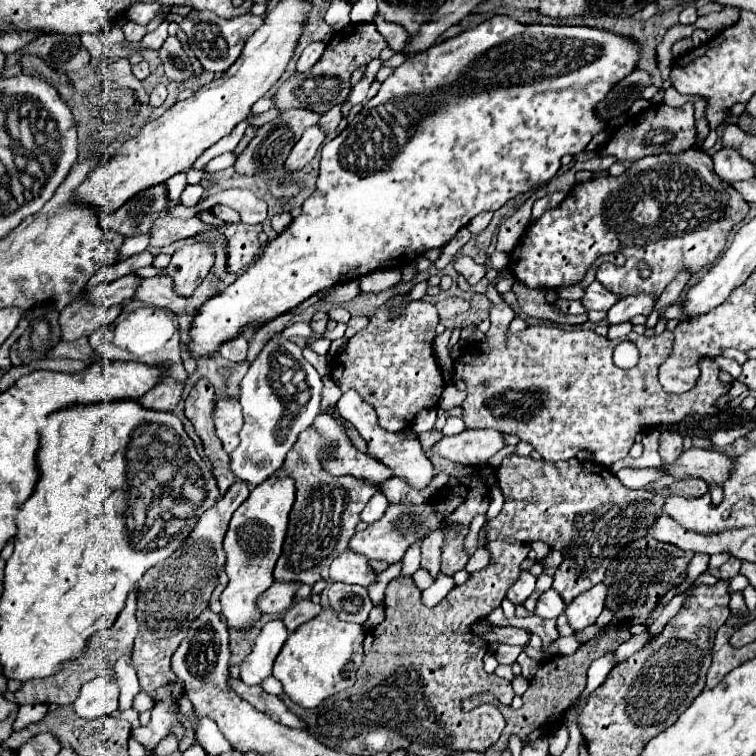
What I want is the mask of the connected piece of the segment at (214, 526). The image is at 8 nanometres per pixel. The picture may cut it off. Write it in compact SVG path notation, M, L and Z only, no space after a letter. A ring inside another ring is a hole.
M235 482L227 490L227 494L221 496L219 502L215 502L215 506L211 506L199 518L197 526L187 536L187 540L169 558L157 562L151 570L147 570L147 574L137 584L135 614L139 622L139 634L135 638L131 660L137 670L141 690L155 700L155 708L151 714L151 722L147 726L135 728L133 738L145 744L149 748L149 754L153 754L159 740L169 734L169 728L173 724L179 724L175 716L175 706L183 696L183 684L171 670L171 656L187 636L191 622L197 620L199 614L209 606L209 598L219 582L219 572L225 566L225 550L221 546L223 536L227 532L233 512L243 500L247 500L247 496L247 486Z

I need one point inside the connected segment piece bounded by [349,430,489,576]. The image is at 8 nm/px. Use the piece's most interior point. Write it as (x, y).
(466, 495)

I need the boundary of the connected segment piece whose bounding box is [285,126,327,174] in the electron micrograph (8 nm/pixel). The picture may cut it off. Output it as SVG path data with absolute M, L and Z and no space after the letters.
M311 126L305 130L305 134L301 136L301 140L295 144L295 148L291 150L285 166L289 170L289 174L293 174L295 170L303 168L307 162L313 160L315 152L319 150L319 146L323 144L323 140L327 138L327 134L319 128L319 126Z

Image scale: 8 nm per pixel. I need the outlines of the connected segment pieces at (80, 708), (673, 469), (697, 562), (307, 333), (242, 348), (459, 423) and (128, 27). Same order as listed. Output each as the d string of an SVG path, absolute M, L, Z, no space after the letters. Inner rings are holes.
M99 676L81 688L81 694L75 700L73 708L77 716L93 720L93 718L113 714L117 710L117 700L119 700L117 682L113 678Z
M691 448L685 450L675 462L661 462L661 470L673 478L703 478L707 484L723 484L731 474L735 460L721 452Z
M695 554L693 560L691 560L691 566L689 566L689 570L687 570L685 582L678 586L677 594L689 588L691 582L695 582L699 574L707 572L707 566L709 566L709 554Z
M291 324L291 326L287 326L287 328L281 332L281 336L285 336L285 338L293 338L293 336L311 338L311 336L313 336L313 330L311 330L309 324Z
M237 336L235 340L231 342L225 342L221 348L219 348L219 354L231 362L243 362L245 360L245 354L247 354L247 340L243 336Z
M447 418L447 424L442 429L444 435L456 435L459 432L463 432L465 426L463 426L463 420L461 418Z
M127 22L125 26L123 26L123 32L125 32L125 38L129 40L129 42L139 42L145 34L147 34L147 28L145 26L139 26L137 22Z

